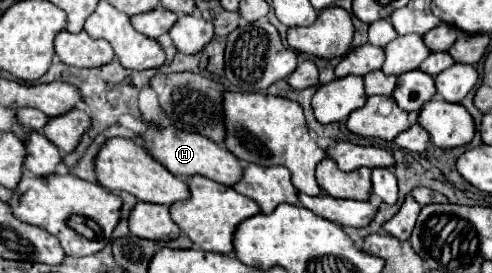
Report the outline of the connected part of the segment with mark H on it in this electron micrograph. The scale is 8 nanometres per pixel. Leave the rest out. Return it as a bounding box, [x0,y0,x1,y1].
[142,126,244,186]

